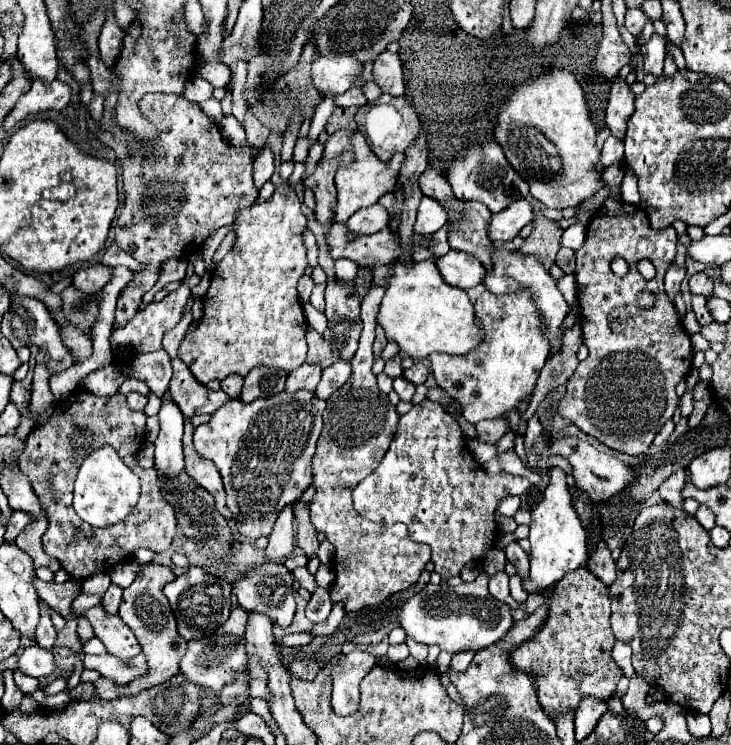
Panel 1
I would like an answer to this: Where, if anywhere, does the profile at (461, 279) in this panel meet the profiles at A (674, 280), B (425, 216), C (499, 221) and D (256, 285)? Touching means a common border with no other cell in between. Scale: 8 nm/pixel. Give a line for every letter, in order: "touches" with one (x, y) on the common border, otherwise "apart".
A: apart
B: apart
C: apart
D: apart

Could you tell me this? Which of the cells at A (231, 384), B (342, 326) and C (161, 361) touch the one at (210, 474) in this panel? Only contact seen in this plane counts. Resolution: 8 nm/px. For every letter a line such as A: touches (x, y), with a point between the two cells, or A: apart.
A: apart
B: apart
C: apart

